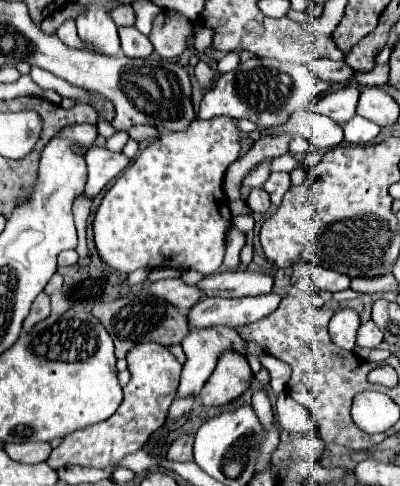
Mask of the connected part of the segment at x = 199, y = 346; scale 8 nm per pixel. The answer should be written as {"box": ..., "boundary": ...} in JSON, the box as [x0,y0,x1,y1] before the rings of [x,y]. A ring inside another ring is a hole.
{"box":[177,328,243,398],"boundary":[[[207,328],[201,332],[191,332],[181,342],[187,362],[183,364],[177,398],[199,396],[217,364],[219,354],[227,348],[243,352],[241,342],[243,340],[239,338],[239,334],[231,328]]]}

